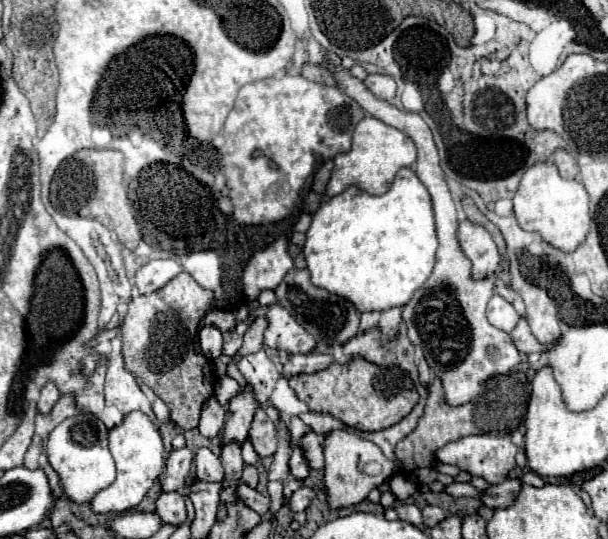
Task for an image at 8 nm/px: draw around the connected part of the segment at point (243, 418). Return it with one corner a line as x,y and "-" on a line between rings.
246,383
240,387
238,395
234,395
230,399
230,407
228,407
230,415
224,425
224,443
228,443
228,441
244,443
256,409
258,409
258,399
254,395
254,389

